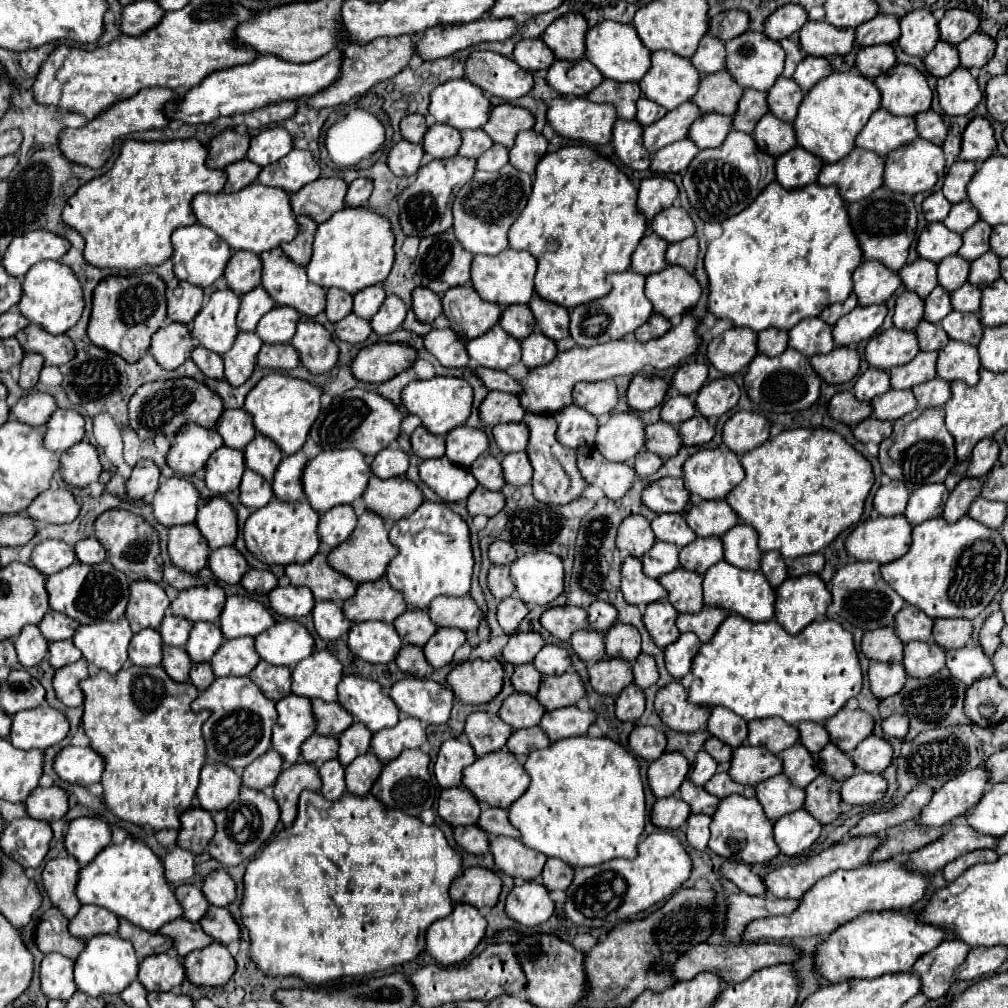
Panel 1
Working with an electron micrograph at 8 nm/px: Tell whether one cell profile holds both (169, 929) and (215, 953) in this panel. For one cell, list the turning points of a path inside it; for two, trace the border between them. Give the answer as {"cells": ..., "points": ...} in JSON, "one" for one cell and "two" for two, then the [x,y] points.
{"cells":"two","points":[[182,960],[190,952],[201,950],[202,948],[209,946],[213,941]]}

